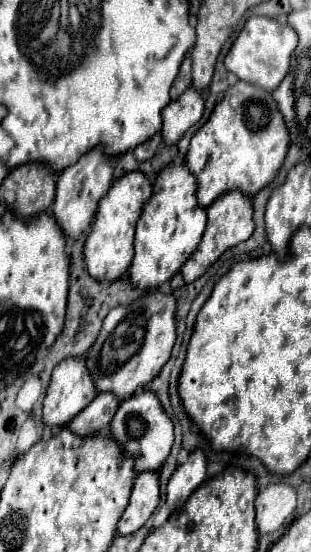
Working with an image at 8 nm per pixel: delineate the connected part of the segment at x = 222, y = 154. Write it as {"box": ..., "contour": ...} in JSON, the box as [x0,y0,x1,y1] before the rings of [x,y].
{"box":[185,82,289,208],"contour":[[[237,82],[225,96],[227,98],[215,106],[207,124],[193,134],[185,158],[185,166],[197,178],[197,200],[203,208],[229,190],[239,190],[249,198],[255,196],[277,176],[289,150],[289,132],[283,114],[269,92],[247,82]]]}

